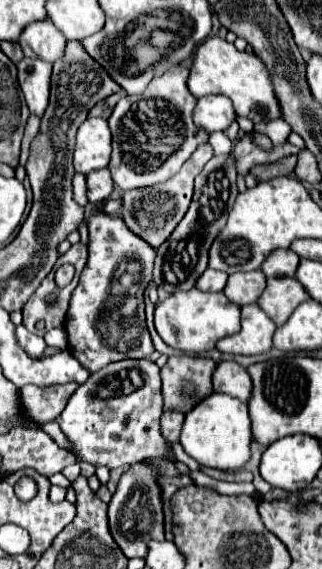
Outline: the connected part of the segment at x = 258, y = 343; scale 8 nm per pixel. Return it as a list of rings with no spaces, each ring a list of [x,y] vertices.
[[[256,305],[242,307],[242,329],[236,335],[224,337],[216,343],[216,349],[232,355],[262,355],[272,349],[272,335],[276,325],[266,313]]]

